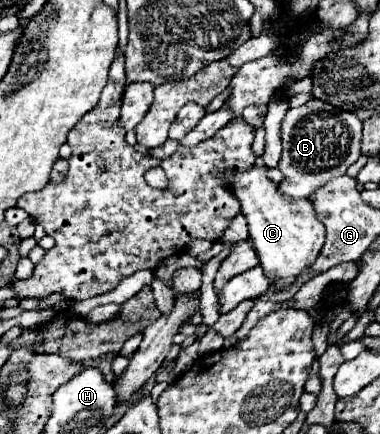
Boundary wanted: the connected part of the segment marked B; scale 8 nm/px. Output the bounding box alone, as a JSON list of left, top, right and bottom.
[277,98,363,198]

